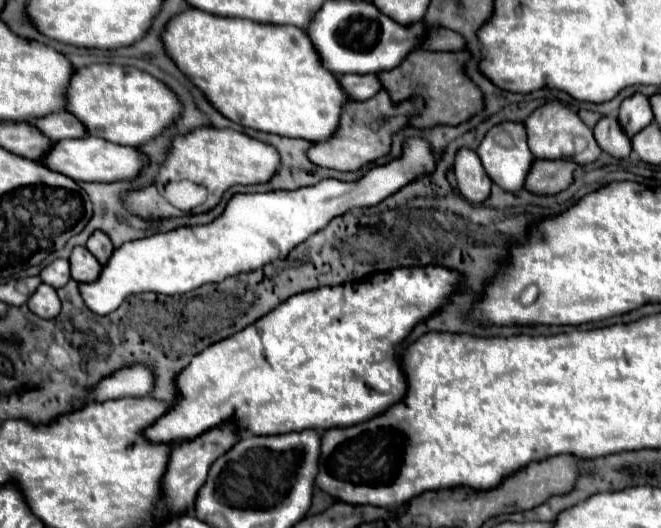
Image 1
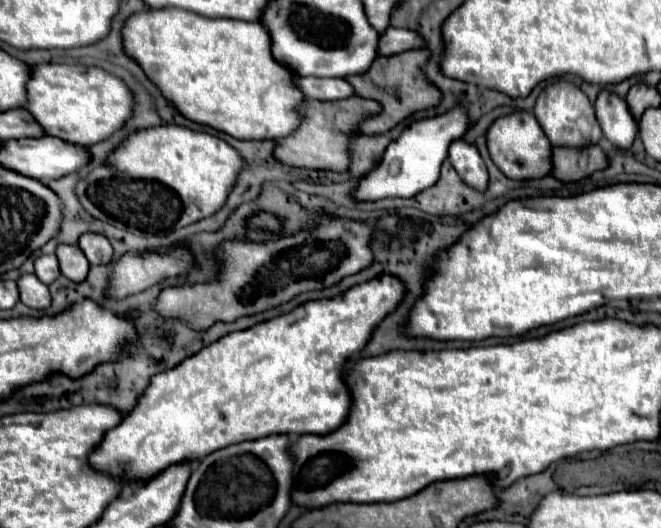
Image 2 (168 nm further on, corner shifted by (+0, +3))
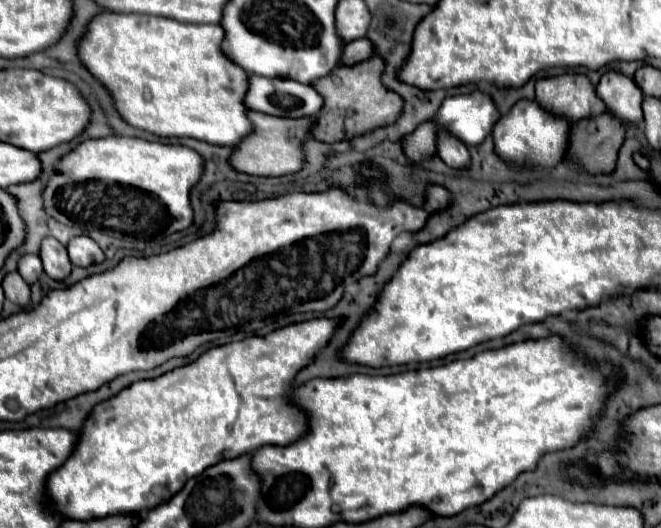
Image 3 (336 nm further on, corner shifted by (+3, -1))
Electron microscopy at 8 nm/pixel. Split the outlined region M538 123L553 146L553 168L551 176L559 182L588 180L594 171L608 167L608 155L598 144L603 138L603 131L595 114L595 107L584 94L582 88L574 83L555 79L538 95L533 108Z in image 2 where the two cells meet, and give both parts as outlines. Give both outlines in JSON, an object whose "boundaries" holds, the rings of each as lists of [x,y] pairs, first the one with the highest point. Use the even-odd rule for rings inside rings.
{"boundaries":[[[[555,79],[538,95],[533,109],[538,123],[553,147],[583,147],[598,144],[603,139],[603,131],[596,117],[594,105],[590,103],[582,88],[574,83]]],[[[599,145],[583,147],[553,147],[553,168],[551,176],[559,182],[575,182],[588,180],[594,171],[602,171],[608,167],[608,155]]]]}

